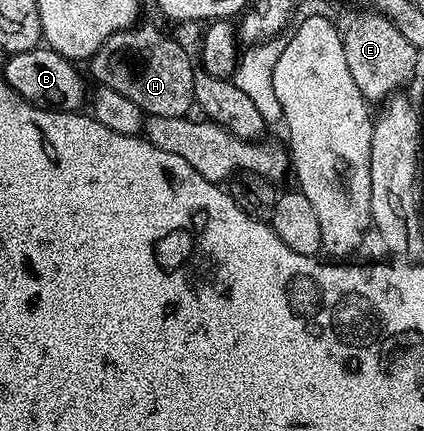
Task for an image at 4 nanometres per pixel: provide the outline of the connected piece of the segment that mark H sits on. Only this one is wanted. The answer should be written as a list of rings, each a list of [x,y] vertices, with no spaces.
[[[139,22],[107,36],[94,49],[91,58],[91,72],[99,79],[98,83],[117,90],[117,94],[129,98],[129,102],[137,102],[139,109],[147,116],[186,116],[189,106],[195,103],[193,76],[196,67],[192,53],[190,56],[173,37],[166,36],[154,23]]]

